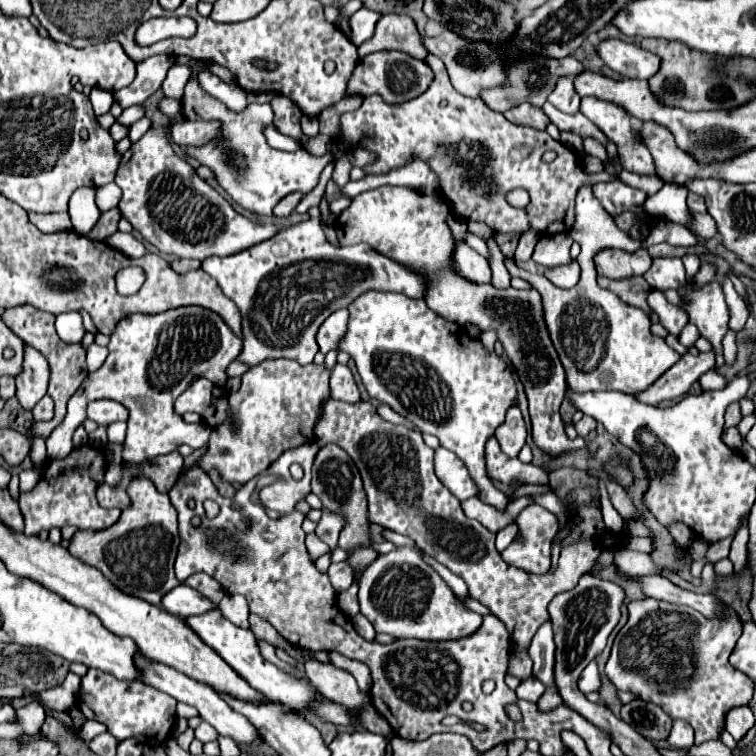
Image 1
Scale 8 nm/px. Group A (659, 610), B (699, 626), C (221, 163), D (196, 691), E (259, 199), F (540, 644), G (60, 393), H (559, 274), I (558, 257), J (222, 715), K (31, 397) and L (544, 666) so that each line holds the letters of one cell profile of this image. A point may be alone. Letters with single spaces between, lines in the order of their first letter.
A B
C E
D J
F L
G
H
I
K

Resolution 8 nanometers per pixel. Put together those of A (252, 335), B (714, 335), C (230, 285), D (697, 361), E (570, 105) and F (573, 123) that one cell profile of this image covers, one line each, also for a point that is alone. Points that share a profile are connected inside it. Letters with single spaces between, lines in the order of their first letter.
A C
B
D
E
F

